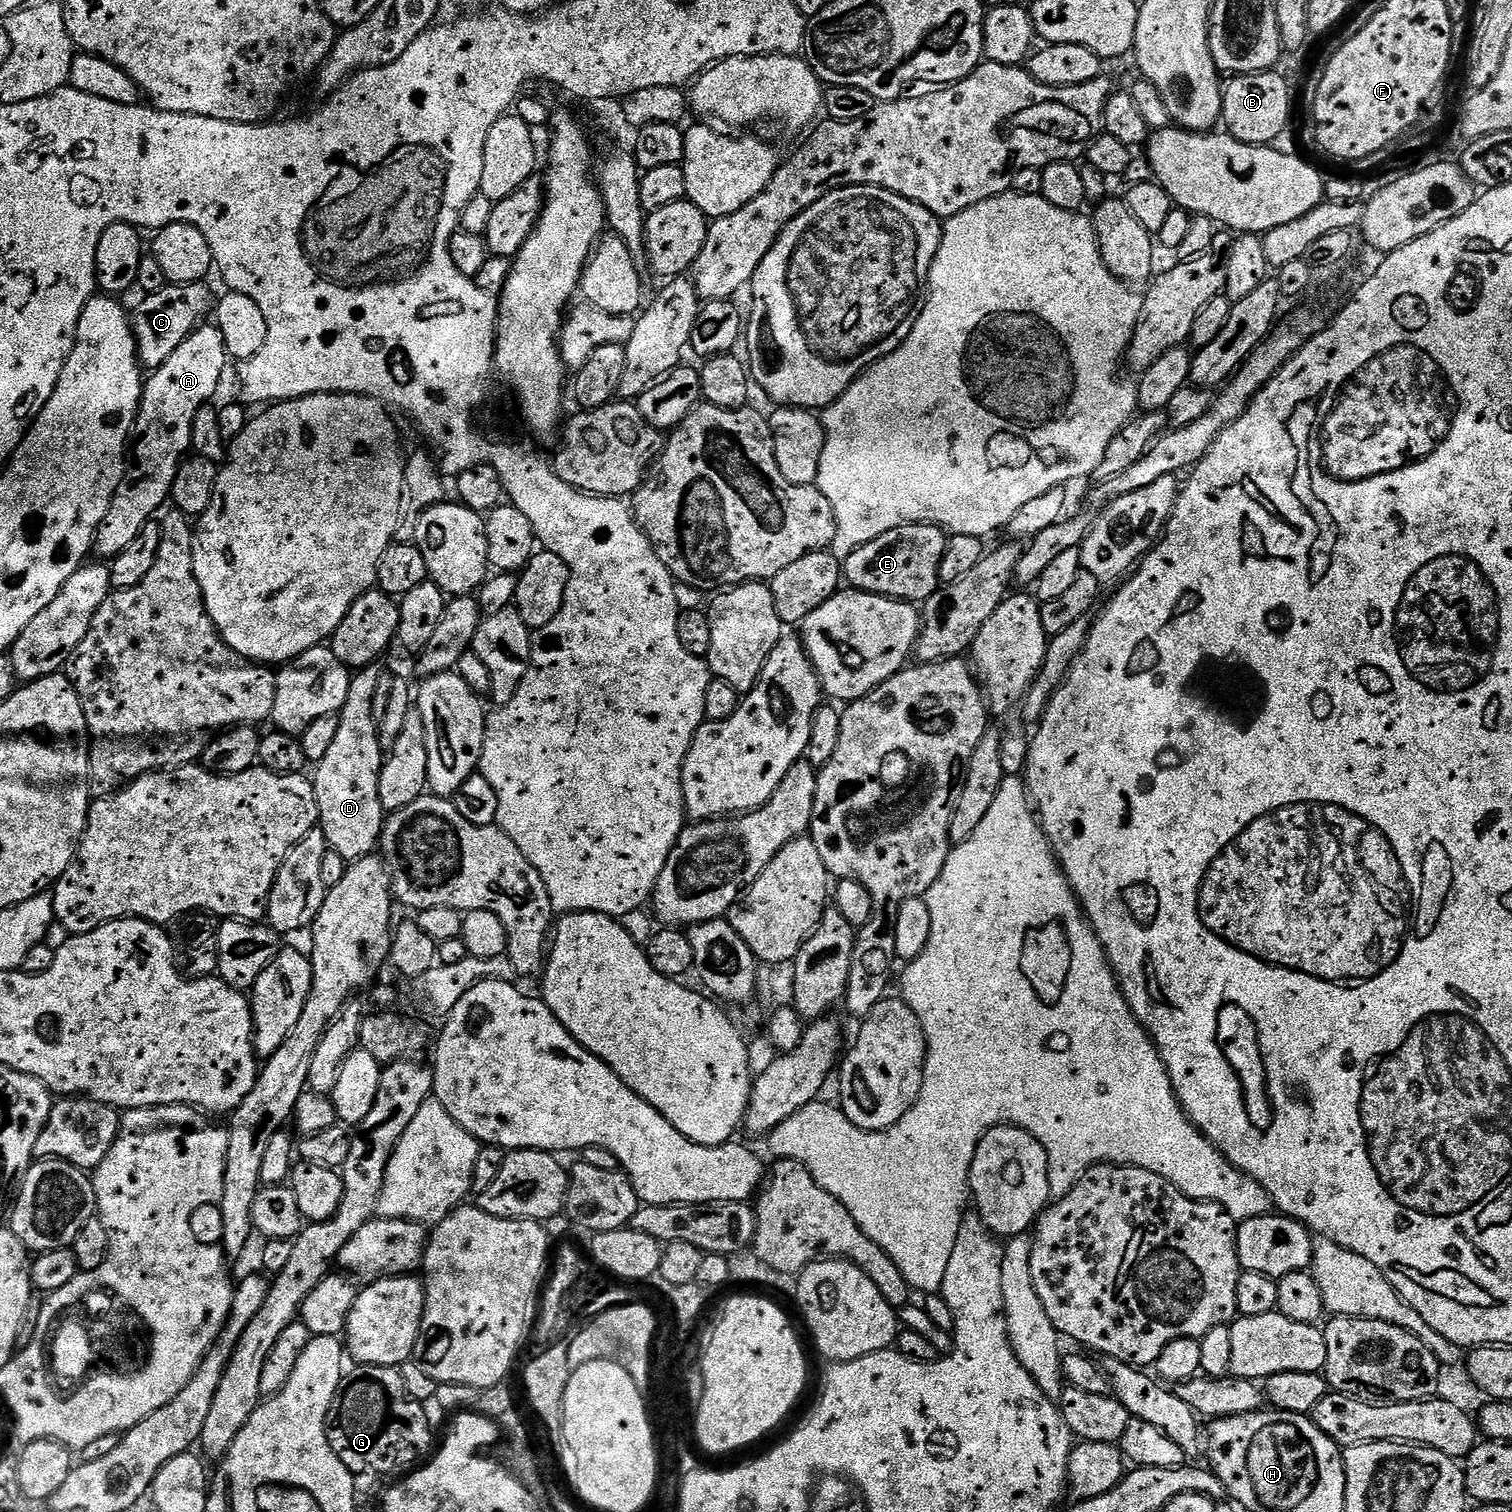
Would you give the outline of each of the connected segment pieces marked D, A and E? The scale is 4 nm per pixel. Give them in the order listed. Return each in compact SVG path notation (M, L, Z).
M376 661L352 676L346 702L338 713L338 731L312 776L315 797L318 798L319 829L329 849L349 862L371 855L379 847L386 819L378 794L384 749L380 744L378 722L373 718L374 694L379 678L384 675L382 665L381 661Z
M205 322L191 332L162 362L162 366L151 373L152 377L144 380L144 393L140 396L140 408L136 412L136 421L132 423L132 431L126 449L126 471L124 481L118 486L114 498L110 502L110 510L106 510L106 518L96 531L94 541L94 552L101 561L110 562L126 546L130 546L130 541L138 535L138 530L146 526L148 520L153 519L169 503L174 478L178 474L180 465L184 463L189 455L192 446L192 427L194 426L194 414L198 414L200 407L209 403L212 395L220 388L220 375L224 372L224 367L230 364L230 357L224 350L224 339L222 334L216 329L215 323Z
M933 524L898 526L882 534L882 538L874 538L874 542L866 542L866 546L847 553L842 560L842 576L857 592L872 592L892 600L923 602L941 587L940 567L947 545L944 529Z

